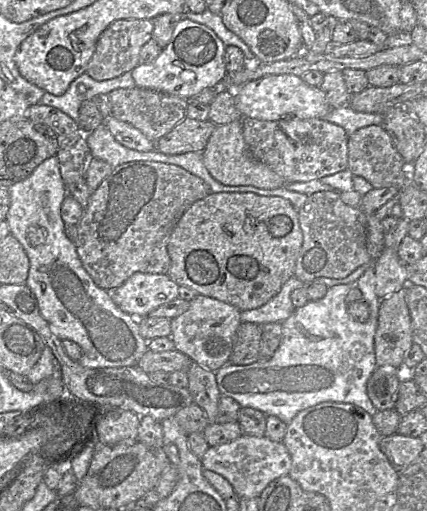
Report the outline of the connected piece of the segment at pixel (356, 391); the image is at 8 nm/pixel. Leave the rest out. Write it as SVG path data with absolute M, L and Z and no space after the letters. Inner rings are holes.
M374 266L369 267L356 281L363 300L370 307L370 316L365 323L354 321L346 304L346 295L353 285L336 285L328 288L326 295L317 301L308 301L281 323L281 342L273 356L265 361L256 361L249 365L226 364L215 372L218 389L222 396L234 399L241 407L254 408L266 416L276 416L285 424L300 411L323 402L348 403L358 406L371 416L378 410L367 395L367 382L376 370L374 336L378 324L381 299L375 293Z

